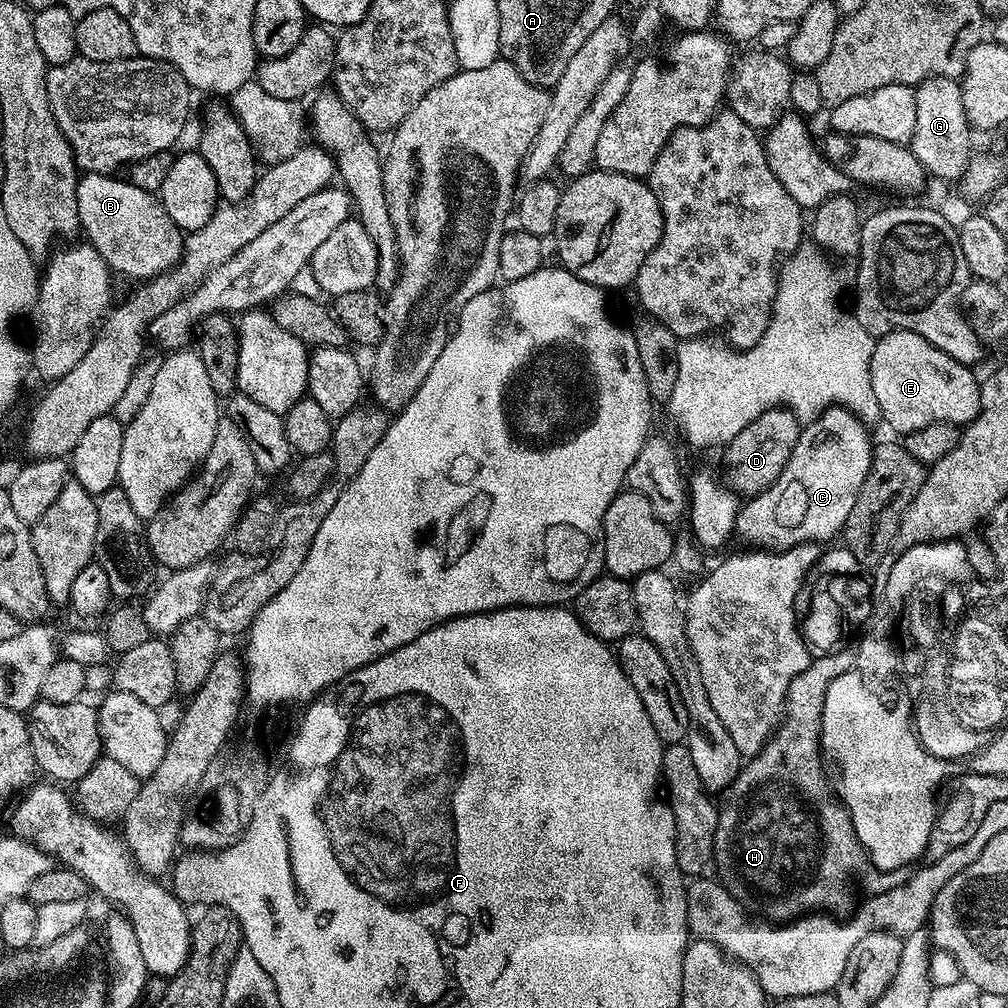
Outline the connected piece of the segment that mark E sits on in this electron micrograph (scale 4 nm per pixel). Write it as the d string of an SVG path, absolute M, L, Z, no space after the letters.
M893 330L885 332L876 340L874 346L874 354L870 358L870 386L874 386L874 398L878 398L878 410L880 411L880 420L883 423L888 423L894 431L900 432L899 434L907 434L914 430L922 430L922 426L930 426L936 420L942 422L950 422L951 424L966 425L973 418L975 418L980 412L980 384L971 367L967 364L960 364L954 358L950 358L945 352L936 351L936 347L933 346L926 338L922 338L918 334L913 332L906 332L903 330Z

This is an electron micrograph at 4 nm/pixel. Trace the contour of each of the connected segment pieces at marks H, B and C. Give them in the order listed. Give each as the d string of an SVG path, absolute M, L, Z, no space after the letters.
M837 650L827 654L820 654L809 663L798 678L788 687L788 699L784 701L784 715L772 734L771 740L764 745L764 749L754 757L751 757L741 767L740 772L734 778L734 782L723 793L722 799L718 804L718 826L714 834L714 850L712 859L714 861L714 872L721 884L728 889L728 893L740 903L749 913L763 918L768 922L792 922L802 916L815 913L817 910L832 910L828 908L840 908L848 900L848 879L855 872L860 872L866 864L866 849L860 844L860 839L856 837L856 827L848 816L848 810L844 807L839 795L834 791L834 784L828 781L828 776L824 773L825 761L822 759L822 749L820 747L820 719L822 718L822 706L825 704L826 690L832 683L839 681L843 674L851 673L854 663L854 656L851 651L843 652Z
M84 172L76 182L76 198L78 200L78 218L80 228L85 232L87 243L107 262L113 273L121 272L124 276L133 276L136 282L151 280L161 272L175 268L184 252L184 236L181 228L172 221L170 214L162 207L159 199L146 190L138 190L138 186L130 186L127 180L103 172Z
M839 406L827 408L816 419L807 421L801 427L798 442L776 481L765 492L751 497L745 503L748 505L737 511L735 535L741 536L748 543L745 545L756 550L783 550L809 542L825 542L831 536L839 537L870 470L874 440L868 437L868 432L869 429L855 414Z

